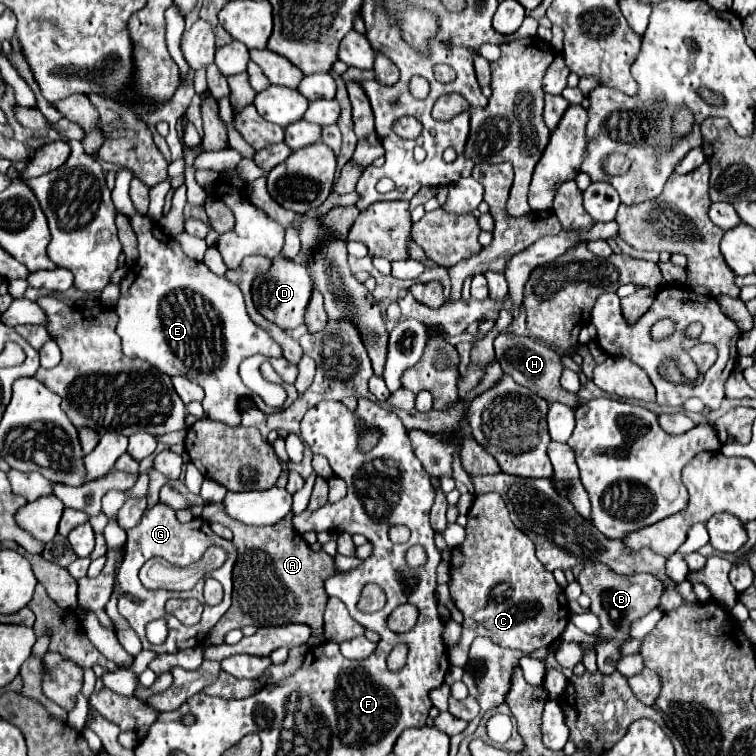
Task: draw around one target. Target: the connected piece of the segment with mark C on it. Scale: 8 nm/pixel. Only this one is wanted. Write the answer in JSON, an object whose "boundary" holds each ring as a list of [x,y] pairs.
{"boundary":[[[496,494],[476,496],[466,524],[466,540],[464,546],[456,546],[452,550],[452,568],[450,568],[450,594],[454,598],[456,608],[464,616],[462,636],[454,648],[450,648],[450,662],[456,666],[466,664],[466,652],[476,636],[486,636],[502,648],[522,650],[524,654],[550,646],[558,640],[570,620],[570,608],[564,596],[564,590],[556,584],[554,576],[540,564],[534,554],[534,544],[520,532],[508,514],[504,500]]]}

